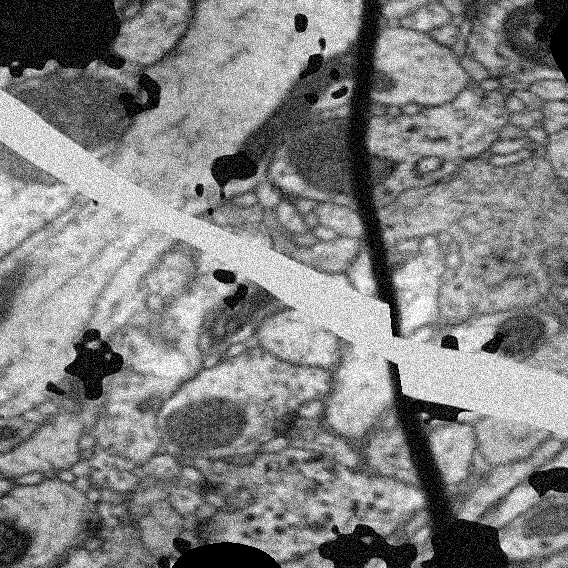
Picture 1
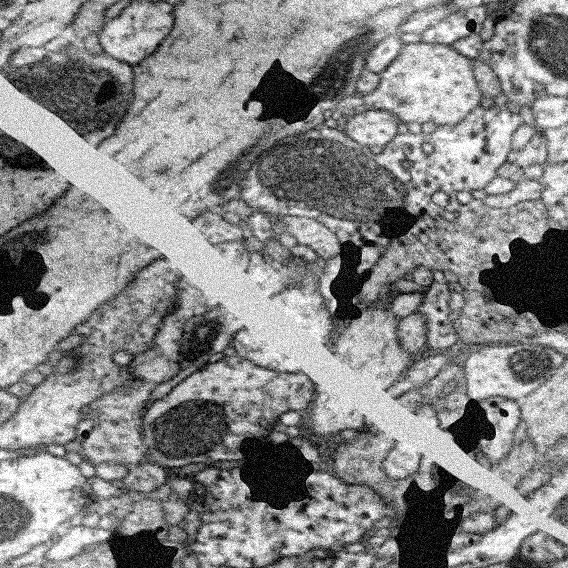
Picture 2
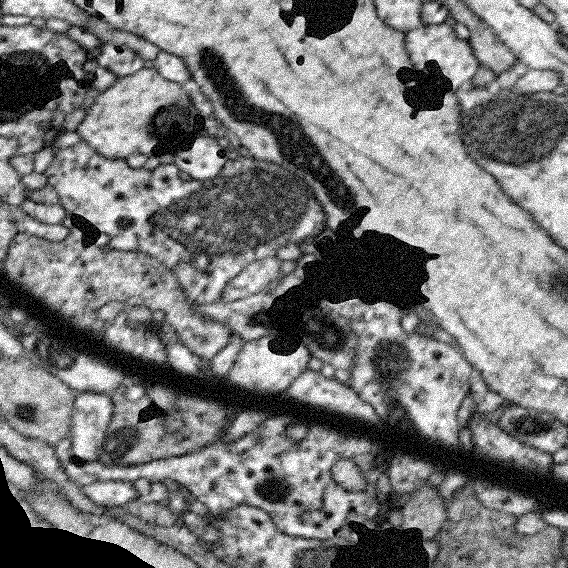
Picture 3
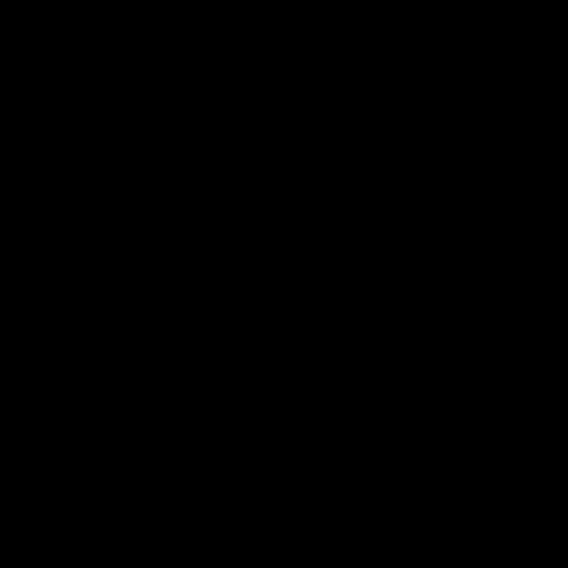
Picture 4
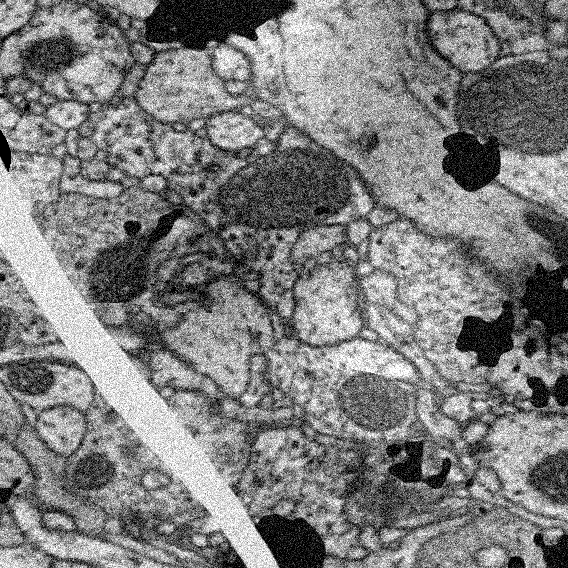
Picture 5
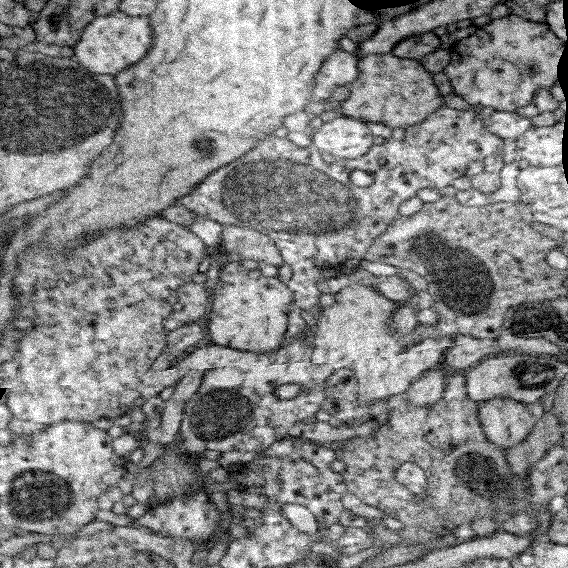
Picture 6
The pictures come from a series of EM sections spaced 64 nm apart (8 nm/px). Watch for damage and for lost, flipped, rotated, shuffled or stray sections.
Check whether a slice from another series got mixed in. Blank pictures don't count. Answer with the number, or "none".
none

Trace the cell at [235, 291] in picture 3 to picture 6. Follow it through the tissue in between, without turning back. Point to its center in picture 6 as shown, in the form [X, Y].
[258, 247]

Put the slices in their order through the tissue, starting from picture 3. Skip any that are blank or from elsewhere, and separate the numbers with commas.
3, 1, 2, 5, 6

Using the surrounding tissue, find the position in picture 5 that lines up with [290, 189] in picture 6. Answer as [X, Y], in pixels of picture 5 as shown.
[286, 181]

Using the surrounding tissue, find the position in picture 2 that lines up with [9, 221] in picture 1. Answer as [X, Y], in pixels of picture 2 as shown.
[0, 204]

